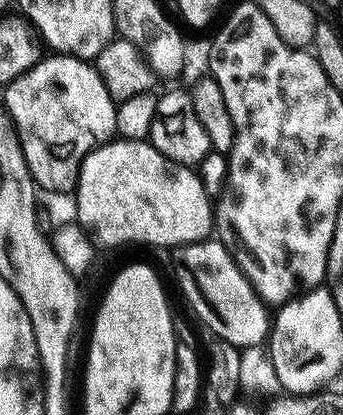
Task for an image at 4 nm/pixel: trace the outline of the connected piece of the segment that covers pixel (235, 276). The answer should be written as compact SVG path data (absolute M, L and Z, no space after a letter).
M208 238L195 244L178 245L174 252L175 280L212 337L219 337L240 350L255 348L262 340L264 343L268 339L268 305L260 300L255 288L239 269L232 249L226 248L217 238Z

